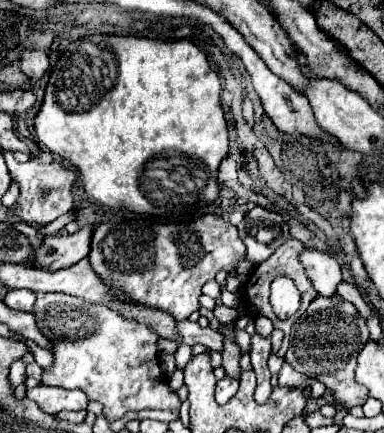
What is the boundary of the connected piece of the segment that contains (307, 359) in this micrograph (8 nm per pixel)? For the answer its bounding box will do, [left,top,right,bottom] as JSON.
[284,295,368,409]

